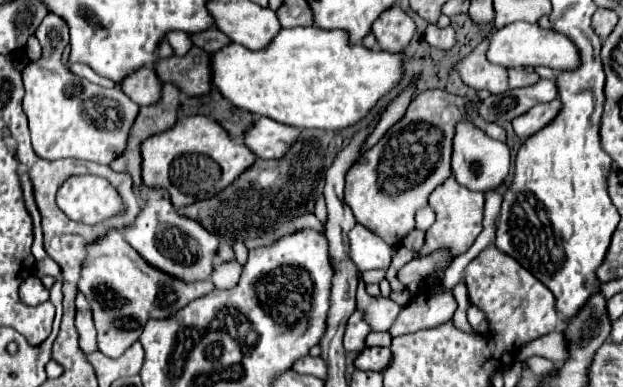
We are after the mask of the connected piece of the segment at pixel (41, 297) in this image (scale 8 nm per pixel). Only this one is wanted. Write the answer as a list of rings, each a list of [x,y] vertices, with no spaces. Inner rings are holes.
[[[30,275],[20,285],[20,299],[24,305],[30,305],[30,307],[40,305],[40,303],[48,301],[48,289],[42,287],[42,283],[36,275]]]

